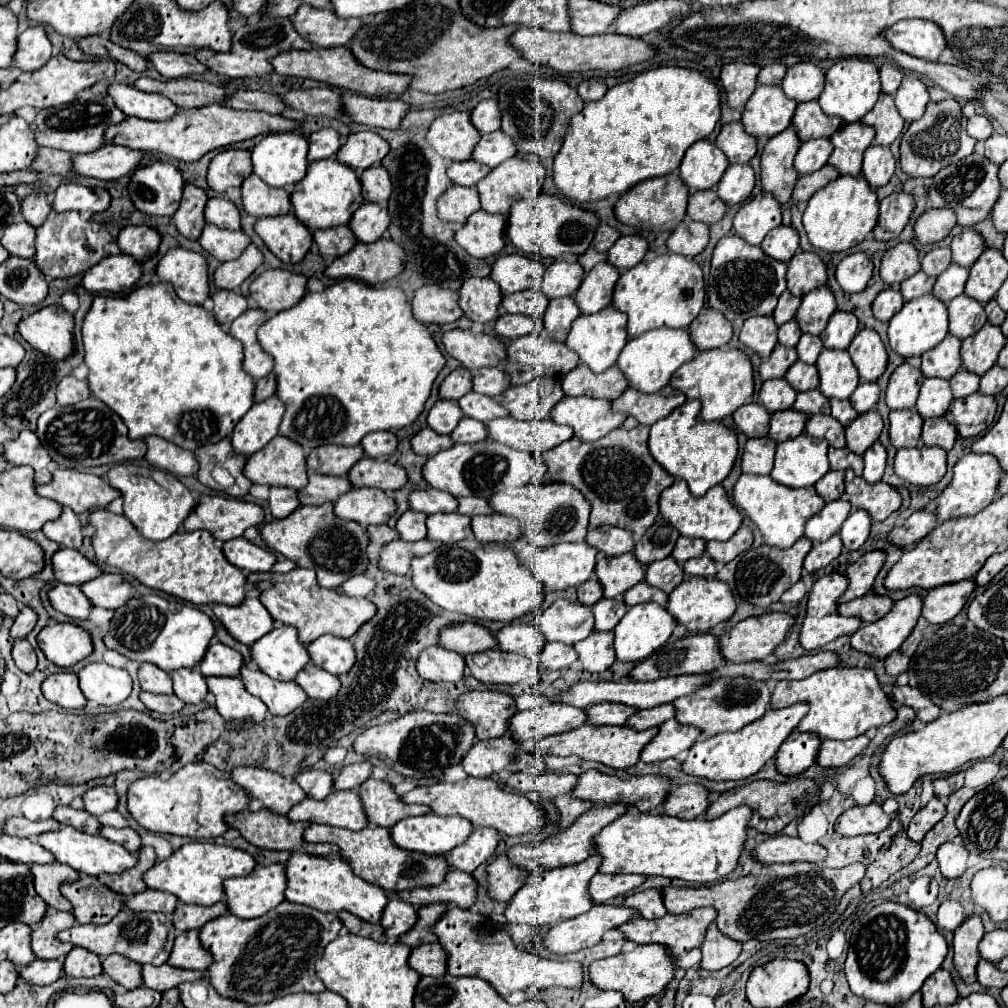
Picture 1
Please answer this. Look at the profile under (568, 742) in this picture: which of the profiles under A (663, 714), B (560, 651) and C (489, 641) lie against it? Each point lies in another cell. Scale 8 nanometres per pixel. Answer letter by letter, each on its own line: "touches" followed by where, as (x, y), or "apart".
A: touches (639, 730)
B: apart
C: apart

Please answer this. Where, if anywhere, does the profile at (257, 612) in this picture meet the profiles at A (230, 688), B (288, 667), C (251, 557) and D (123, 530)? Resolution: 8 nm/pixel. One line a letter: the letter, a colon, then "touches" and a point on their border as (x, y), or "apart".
A: apart
B: touches (263, 635)
C: apart
D: touches (231, 605)

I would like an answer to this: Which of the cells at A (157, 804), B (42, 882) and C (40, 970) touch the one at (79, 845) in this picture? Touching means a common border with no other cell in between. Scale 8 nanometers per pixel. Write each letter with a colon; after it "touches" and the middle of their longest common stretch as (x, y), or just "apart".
A: apart
B: touches (67, 865)
C: apart

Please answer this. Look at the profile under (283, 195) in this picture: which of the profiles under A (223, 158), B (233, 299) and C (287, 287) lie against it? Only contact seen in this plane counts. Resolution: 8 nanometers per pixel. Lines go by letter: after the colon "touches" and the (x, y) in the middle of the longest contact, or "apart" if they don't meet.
A: touches (244, 179)
B: apart
C: apart

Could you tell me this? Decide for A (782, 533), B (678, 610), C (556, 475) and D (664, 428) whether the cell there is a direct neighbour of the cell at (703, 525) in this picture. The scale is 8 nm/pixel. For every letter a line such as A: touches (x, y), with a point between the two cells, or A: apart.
A: touches (738, 508)
B: apart
C: touches (659, 496)
D: touches (691, 492)

